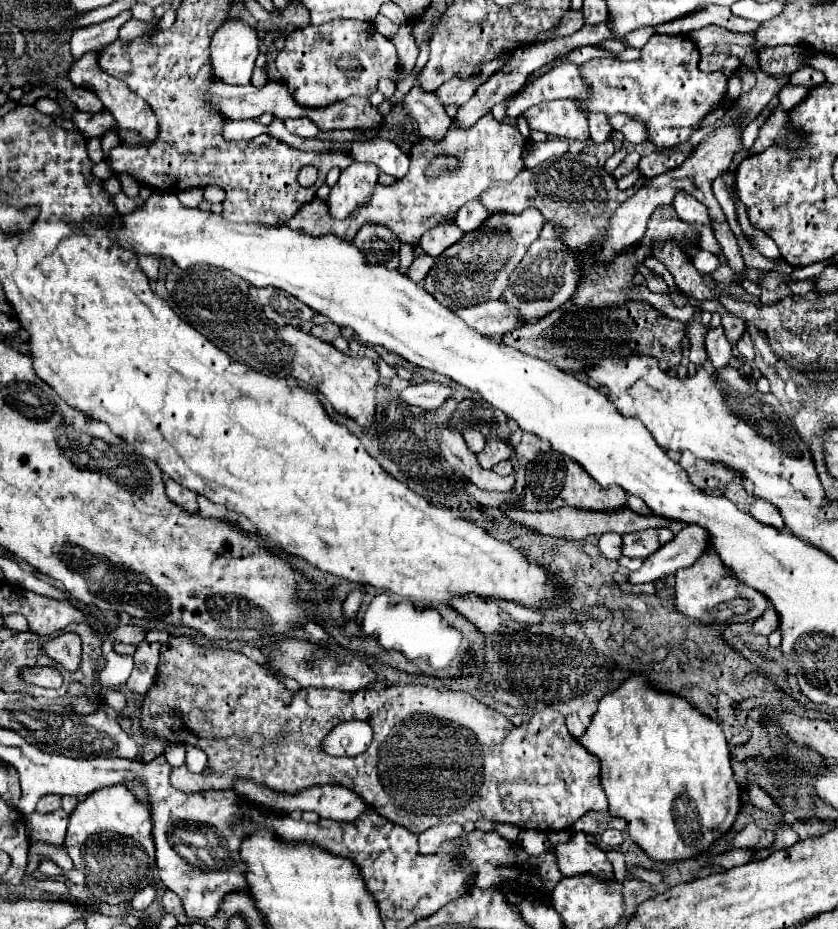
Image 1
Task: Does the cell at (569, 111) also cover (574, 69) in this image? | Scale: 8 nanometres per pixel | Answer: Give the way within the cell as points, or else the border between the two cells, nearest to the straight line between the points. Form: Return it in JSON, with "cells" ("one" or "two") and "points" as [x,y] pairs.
{"cells":"two","points":[[522,115],[522,112],[525,112],[528,108],[541,103],[548,103],[552,100],[573,98],[581,103]]}

